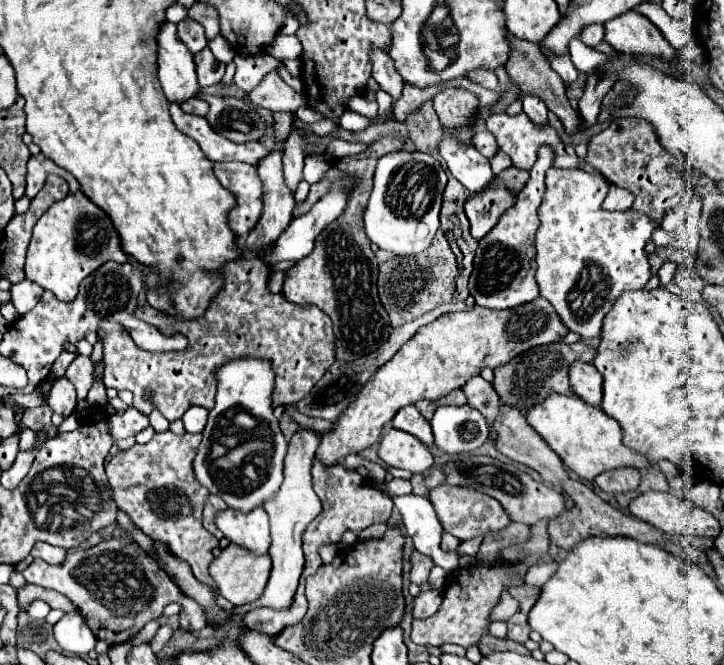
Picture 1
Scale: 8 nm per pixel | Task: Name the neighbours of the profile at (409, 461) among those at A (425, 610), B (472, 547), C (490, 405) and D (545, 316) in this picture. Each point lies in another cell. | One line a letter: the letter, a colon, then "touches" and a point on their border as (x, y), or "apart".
A: apart
B: apart
C: apart
D: touches (382, 433)

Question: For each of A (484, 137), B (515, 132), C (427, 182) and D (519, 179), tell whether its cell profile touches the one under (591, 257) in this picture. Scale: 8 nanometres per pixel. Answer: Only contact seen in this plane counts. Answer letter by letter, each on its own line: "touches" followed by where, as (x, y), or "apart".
A: apart
B: touches (566, 168)
C: apart
D: apart

